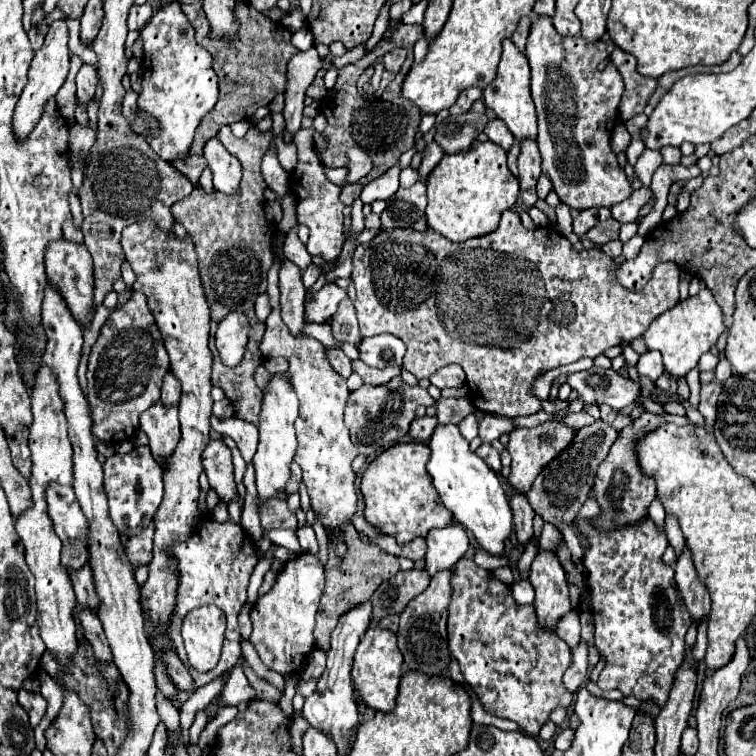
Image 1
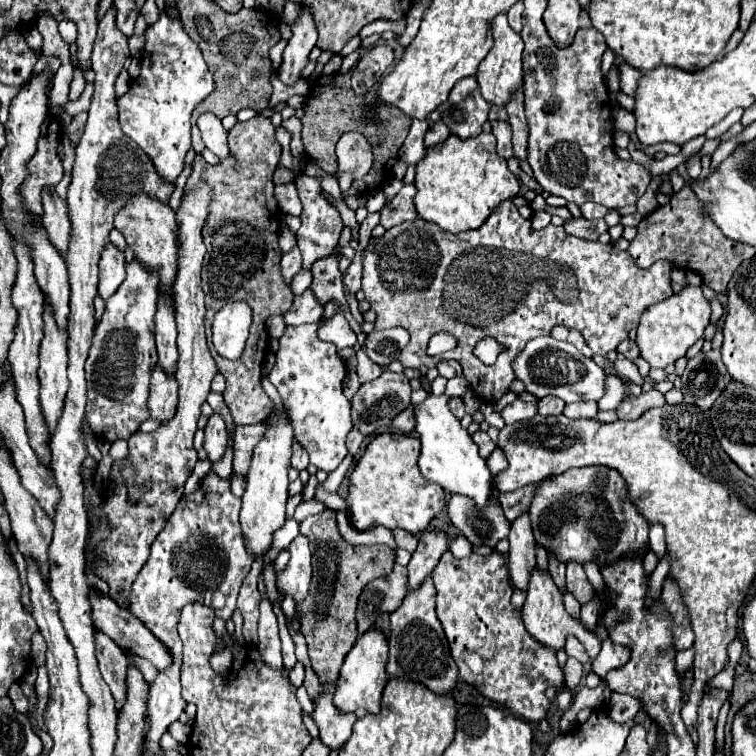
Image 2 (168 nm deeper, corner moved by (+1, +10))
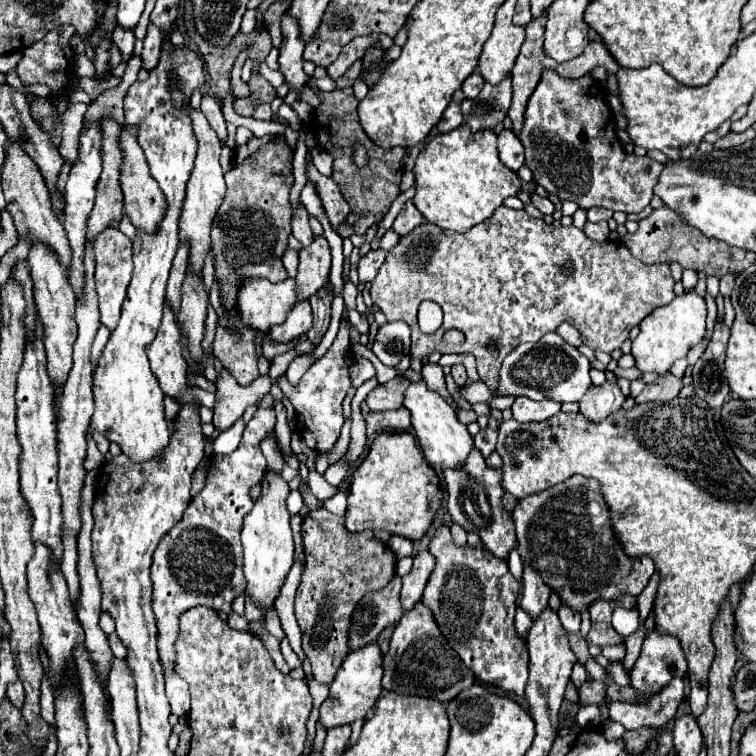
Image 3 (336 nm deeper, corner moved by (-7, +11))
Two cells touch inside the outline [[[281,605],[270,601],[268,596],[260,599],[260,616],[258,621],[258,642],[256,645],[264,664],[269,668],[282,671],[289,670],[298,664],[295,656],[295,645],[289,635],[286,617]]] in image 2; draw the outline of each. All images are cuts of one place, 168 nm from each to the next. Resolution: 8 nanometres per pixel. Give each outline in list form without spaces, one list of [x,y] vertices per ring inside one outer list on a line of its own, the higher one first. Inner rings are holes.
[[[268,596],[260,599],[260,616],[258,621],[258,642],[256,645],[264,664],[269,668],[282,671],[282,643],[279,635],[279,620],[274,605]]]
[[[273,602],[275,614],[277,614],[277,618],[279,620],[279,635],[282,643],[282,662],[284,669],[289,670],[295,667],[298,664],[297,657],[295,656],[295,645],[292,639],[292,636],[289,635],[289,631],[287,630],[287,625],[285,624],[286,617],[281,609],[281,605]]]

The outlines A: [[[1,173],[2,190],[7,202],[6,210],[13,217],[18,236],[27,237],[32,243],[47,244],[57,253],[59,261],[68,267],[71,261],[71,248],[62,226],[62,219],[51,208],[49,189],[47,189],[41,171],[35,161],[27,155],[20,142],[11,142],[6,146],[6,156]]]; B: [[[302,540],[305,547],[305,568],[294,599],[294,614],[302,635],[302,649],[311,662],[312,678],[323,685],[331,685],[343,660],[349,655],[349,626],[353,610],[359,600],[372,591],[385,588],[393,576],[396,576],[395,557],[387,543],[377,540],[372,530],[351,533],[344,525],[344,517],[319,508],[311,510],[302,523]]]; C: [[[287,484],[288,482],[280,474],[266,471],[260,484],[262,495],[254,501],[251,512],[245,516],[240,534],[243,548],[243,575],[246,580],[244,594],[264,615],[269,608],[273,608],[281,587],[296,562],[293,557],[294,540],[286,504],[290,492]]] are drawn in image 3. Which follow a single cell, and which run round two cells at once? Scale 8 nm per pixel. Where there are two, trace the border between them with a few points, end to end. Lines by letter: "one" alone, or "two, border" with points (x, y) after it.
A: one
B: one
C: one

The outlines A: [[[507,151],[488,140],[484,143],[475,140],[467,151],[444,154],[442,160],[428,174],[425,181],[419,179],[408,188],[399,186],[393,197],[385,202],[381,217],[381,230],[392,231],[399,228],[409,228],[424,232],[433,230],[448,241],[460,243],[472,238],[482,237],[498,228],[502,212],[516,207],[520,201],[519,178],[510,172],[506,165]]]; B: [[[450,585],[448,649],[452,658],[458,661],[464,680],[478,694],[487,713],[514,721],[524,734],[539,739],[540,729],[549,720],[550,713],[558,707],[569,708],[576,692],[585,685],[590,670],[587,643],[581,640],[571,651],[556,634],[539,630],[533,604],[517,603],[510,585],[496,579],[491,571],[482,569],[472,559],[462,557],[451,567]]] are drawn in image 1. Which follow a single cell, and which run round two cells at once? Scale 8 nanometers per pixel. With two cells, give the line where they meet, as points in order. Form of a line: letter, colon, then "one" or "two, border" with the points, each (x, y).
A: two, border (424, 181), (426, 188), (424, 215), (429, 229)
B: two, border (571, 651), (570, 663), (563, 672), (562, 682), (574, 694)

